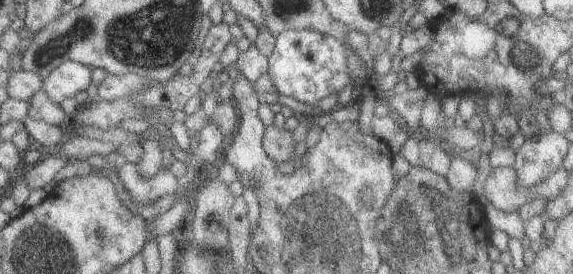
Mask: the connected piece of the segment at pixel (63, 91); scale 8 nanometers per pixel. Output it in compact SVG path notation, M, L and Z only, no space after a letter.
M64 61L42 79L41 88L49 99L59 105L62 100L87 88L90 84L90 70L83 64Z

